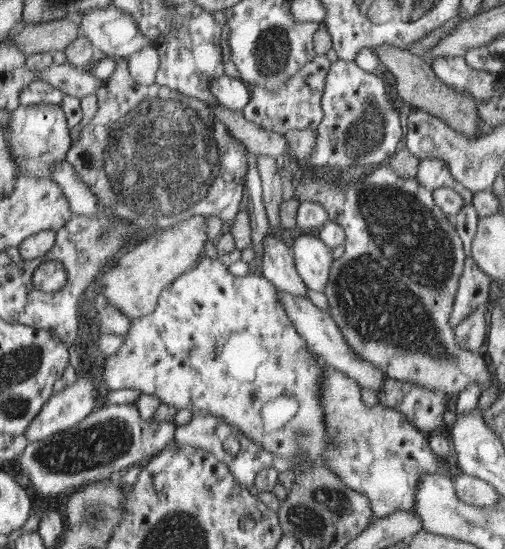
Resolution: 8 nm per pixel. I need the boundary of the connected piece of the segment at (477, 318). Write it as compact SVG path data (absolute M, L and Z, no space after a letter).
M485 306L475 308L454 330L460 345L474 353L478 353L483 340L486 340L488 324L485 312Z

